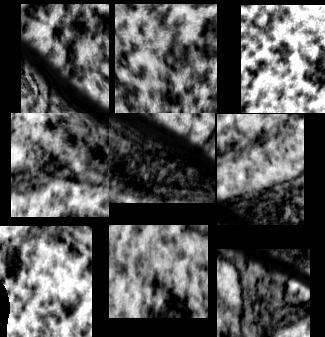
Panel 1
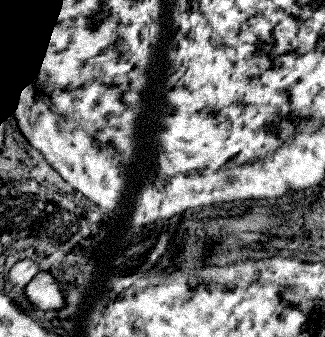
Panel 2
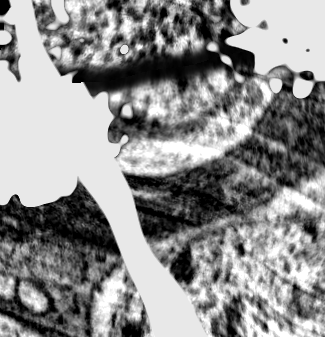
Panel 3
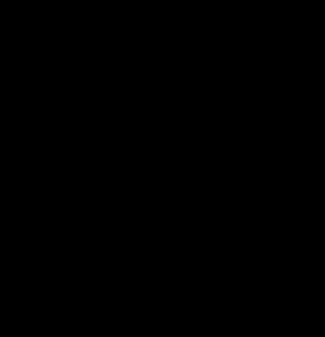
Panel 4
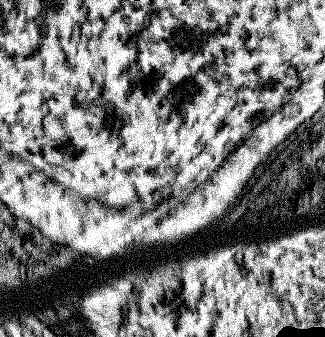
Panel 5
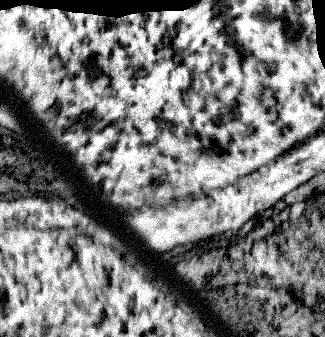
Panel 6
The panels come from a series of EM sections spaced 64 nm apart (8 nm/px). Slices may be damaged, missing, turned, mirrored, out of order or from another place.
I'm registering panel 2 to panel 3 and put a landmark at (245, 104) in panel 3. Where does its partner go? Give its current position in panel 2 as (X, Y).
(210, 182)

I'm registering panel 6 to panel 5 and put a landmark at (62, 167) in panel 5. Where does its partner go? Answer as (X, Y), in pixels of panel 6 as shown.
(225, 169)

